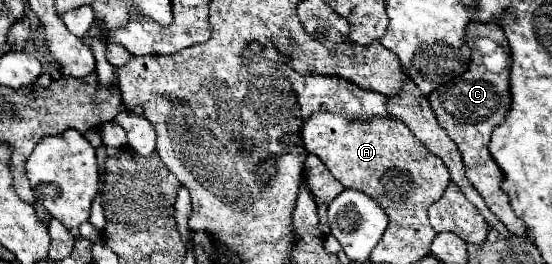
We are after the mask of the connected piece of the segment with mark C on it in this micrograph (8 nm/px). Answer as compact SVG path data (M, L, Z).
M470 23L466 29L466 43L472 49L472 61L468 71L446 83L436 87L428 95L428 103L440 123L440 127L446 131L446 135L458 145L462 161L464 161L464 171L472 187L482 195L486 201L486 207L506 225L510 233L522 233L526 235L524 221L516 217L508 195L502 191L502 171L498 165L494 165L494 159L490 157L488 151L488 141L494 125L500 125L504 121L504 113L508 113L510 105L510 47L496 23Z

